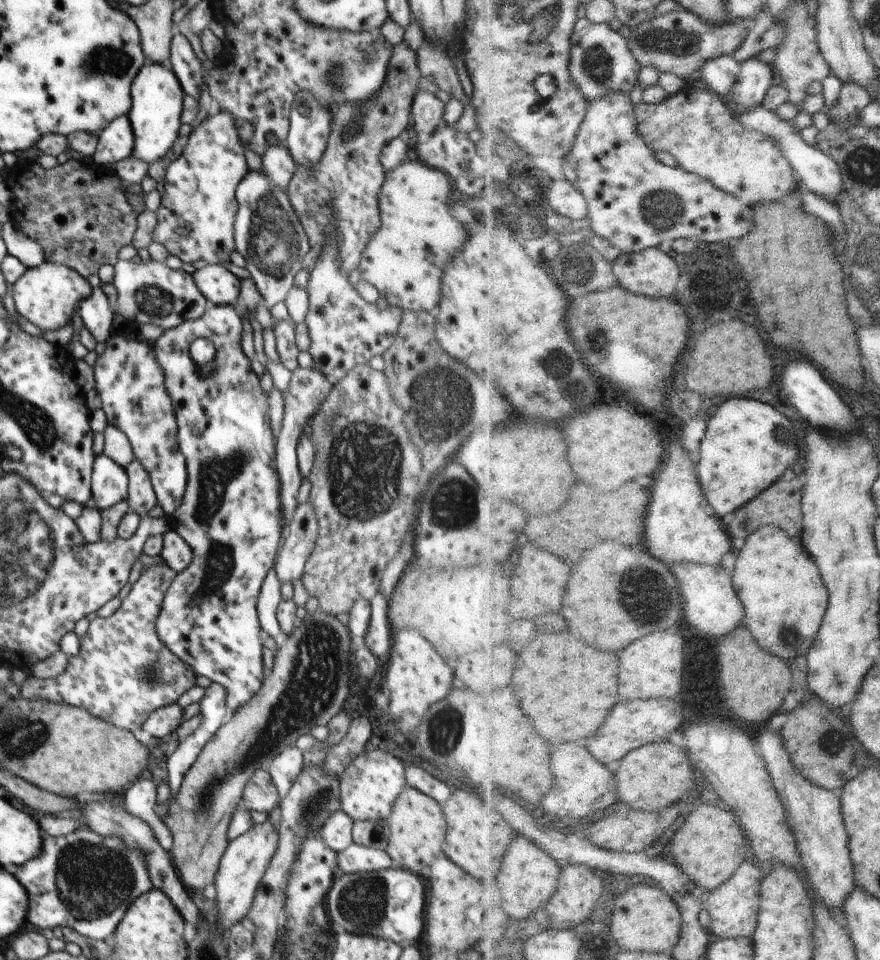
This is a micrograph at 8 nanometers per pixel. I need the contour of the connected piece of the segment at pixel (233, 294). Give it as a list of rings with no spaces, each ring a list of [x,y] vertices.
[[[222,265],[204,266],[196,269],[194,274],[196,288],[210,305],[228,306],[236,304],[240,296],[240,278],[229,272]]]

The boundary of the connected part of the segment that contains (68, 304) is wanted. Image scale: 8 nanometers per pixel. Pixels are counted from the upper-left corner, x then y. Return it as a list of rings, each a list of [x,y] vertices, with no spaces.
[[[46,260],[38,266],[27,267],[26,272],[20,276],[20,280],[16,280],[12,285],[12,296],[18,314],[30,320],[32,324],[35,324],[43,331],[62,328],[67,323],[72,324],[71,314],[74,312],[74,307],[82,300],[90,298],[92,291],[92,286],[79,272],[76,272],[73,268],[68,268],[64,264],[49,263]]]

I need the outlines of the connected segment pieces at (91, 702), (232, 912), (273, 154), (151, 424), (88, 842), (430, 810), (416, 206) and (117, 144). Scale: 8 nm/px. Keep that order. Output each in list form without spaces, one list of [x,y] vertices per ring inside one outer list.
[[[162,562],[159,565],[143,566],[141,575],[132,585],[132,589],[120,607],[109,617],[97,617],[90,621],[86,634],[79,638],[80,652],[68,657],[65,671],[56,677],[40,679],[28,676],[20,684],[20,694],[24,700],[46,700],[54,704],[72,705],[88,710],[92,716],[101,718],[108,724],[134,732],[142,728],[146,718],[158,708],[164,708],[180,700],[184,692],[196,685],[196,672],[178,656],[174,656],[162,642],[156,632],[156,620],[162,608],[162,602],[177,572]]]
[[[266,820],[264,823],[253,823],[252,828],[236,838],[228,841],[228,848],[220,859],[216,871],[216,902],[218,902],[218,924],[227,934],[232,925],[244,918],[254,900],[255,888],[270,864],[278,844],[278,830]]]
[[[278,142],[272,144],[261,155],[261,160],[262,170],[268,176],[268,180],[278,188],[286,188],[297,169],[296,162],[288,152],[288,146]]]
[[[114,328],[104,343],[104,352],[98,356],[93,368],[95,389],[102,399],[102,408],[108,425],[120,428],[128,436],[135,459],[139,460],[144,470],[148,472],[157,496],[157,503],[160,504],[165,514],[173,514],[182,504],[187,485],[187,468],[184,455],[181,454],[178,446],[178,426],[174,405],[165,387],[164,372],[156,360],[155,349],[152,343],[142,340],[124,328]]]
[[[88,827],[78,828],[68,836],[46,836],[42,840],[42,852],[38,858],[17,866],[16,876],[24,890],[28,892],[29,927],[37,930],[46,928],[70,927],[92,940],[111,940],[124,914],[138,896],[146,894],[153,888],[148,874],[148,866],[144,862],[144,854],[140,850],[128,850],[124,840],[107,834],[100,836]]]
[[[407,786],[396,798],[392,806],[392,814],[387,821],[390,836],[385,851],[393,860],[392,867],[409,870],[424,878],[426,868],[440,854],[444,838],[446,838],[447,824],[442,805],[431,796]]]
[[[406,159],[402,162],[402,166],[385,173],[385,181],[381,188],[384,205],[379,209],[382,222],[362,252],[355,275],[359,285],[373,284],[379,296],[386,298],[390,306],[402,308],[402,312],[420,312],[420,310],[429,313],[436,312],[442,298],[442,286],[440,286],[442,266],[452,258],[454,252],[460,250],[460,246],[466,240],[464,226],[456,220],[456,212],[448,208],[448,198],[452,188],[454,187],[451,180],[444,172],[420,160],[411,162]]]
[[[127,116],[112,120],[98,135],[98,146],[91,156],[95,166],[114,166],[115,163],[130,158],[134,148],[134,132]]]

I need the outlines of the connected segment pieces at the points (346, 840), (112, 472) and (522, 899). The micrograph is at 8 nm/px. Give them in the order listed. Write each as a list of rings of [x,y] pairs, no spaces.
[[[340,808],[327,818],[319,834],[334,852],[342,852],[353,843],[353,826],[354,821]]]
[[[104,453],[96,455],[93,468],[91,492],[98,510],[127,500],[129,480],[125,468]]]
[[[526,836],[516,838],[508,850],[508,860],[504,860],[504,876],[498,876],[498,886],[502,886],[504,894],[504,908],[508,908],[514,921],[532,918],[542,908],[546,909],[558,894],[562,875],[563,868],[546,850]]]

